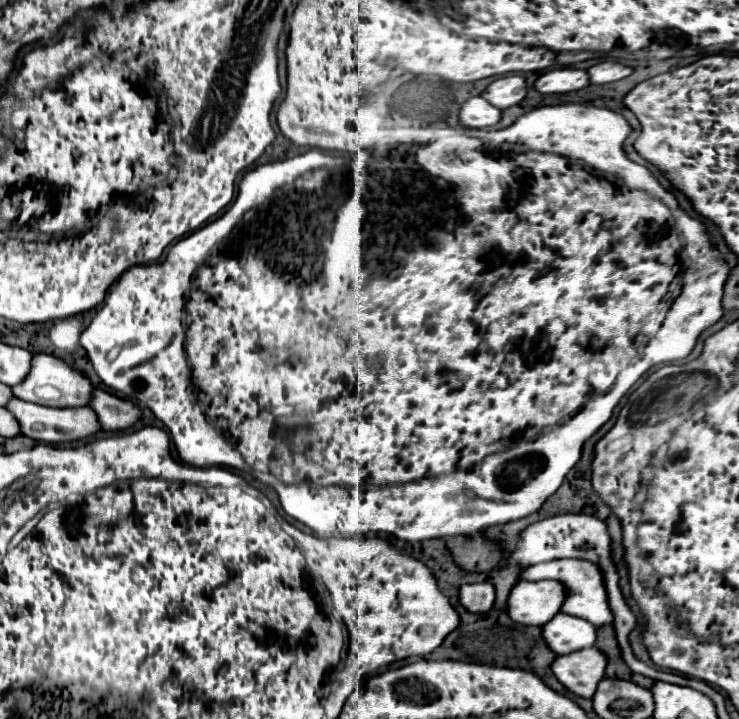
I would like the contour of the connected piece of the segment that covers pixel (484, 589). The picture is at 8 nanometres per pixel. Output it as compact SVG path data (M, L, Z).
M474 583L460 587L460 603L470 613L488 613L494 607L496 591L492 583Z

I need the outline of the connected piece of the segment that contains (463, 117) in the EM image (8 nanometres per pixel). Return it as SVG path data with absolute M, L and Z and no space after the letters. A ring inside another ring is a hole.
M484 97L468 99L460 109L460 125L472 129L486 129L494 127L502 117L502 111L490 105Z

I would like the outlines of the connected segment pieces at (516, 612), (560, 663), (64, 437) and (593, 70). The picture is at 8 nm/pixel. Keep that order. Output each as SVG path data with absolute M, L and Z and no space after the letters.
M518 581L508 597L508 615L522 625L544 625L560 613L566 587L560 581Z
M580 649L576 653L560 655L552 663L552 671L560 683L580 697L592 697L598 683L606 677L606 655L596 649Z
M12 399L6 409L16 415L22 435L34 439L34 441L44 441L44 443L70 443L70 441L80 441L86 437L96 435L102 431L100 421L96 419L96 413L90 407L80 407L80 409L52 409L36 403L28 403L22 399Z
M604 61L604 63L596 63L588 69L588 75L590 75L590 81L596 83L596 85L606 85L606 83L612 83L612 81L620 81L628 75L632 75L632 67L628 65L620 65L620 63L614 63L614 61Z

